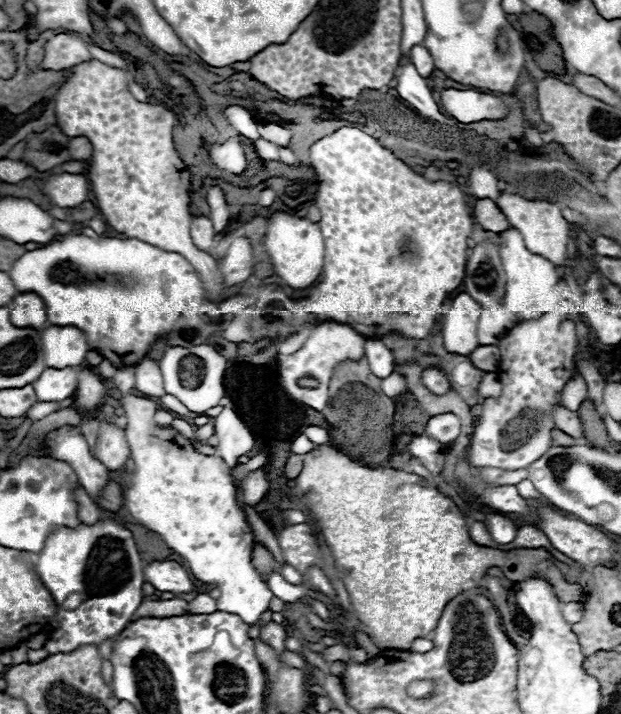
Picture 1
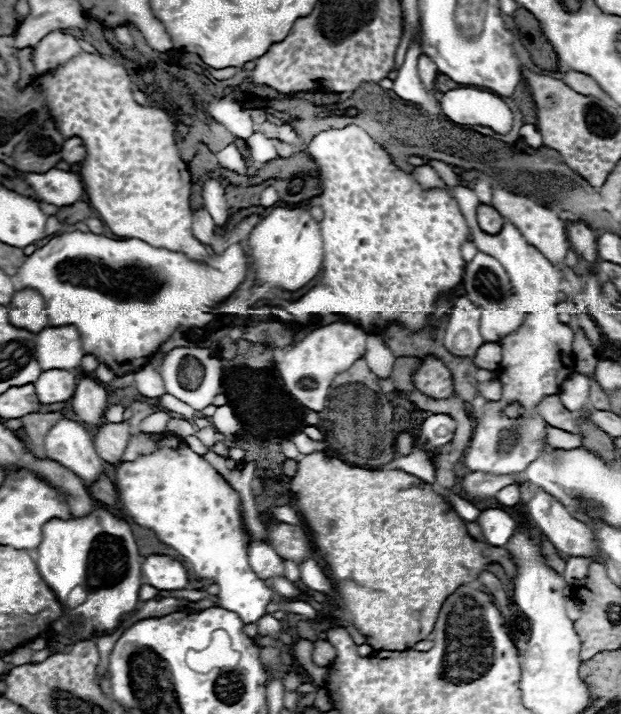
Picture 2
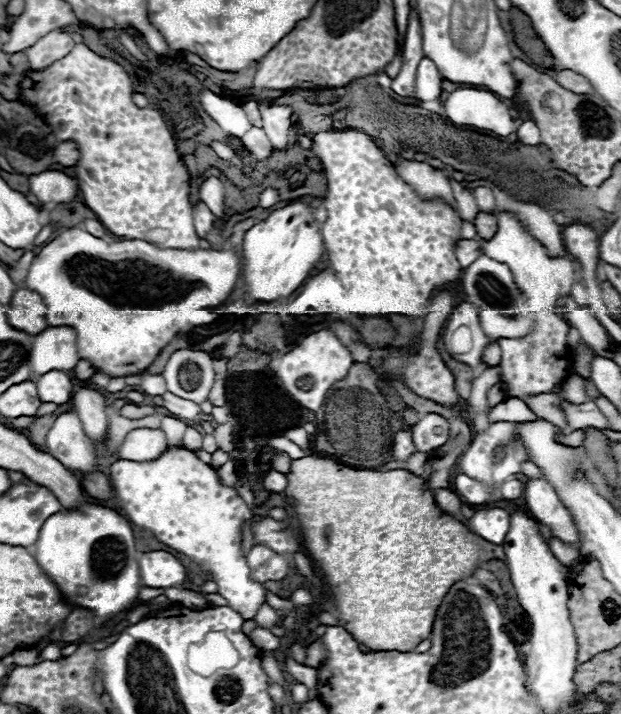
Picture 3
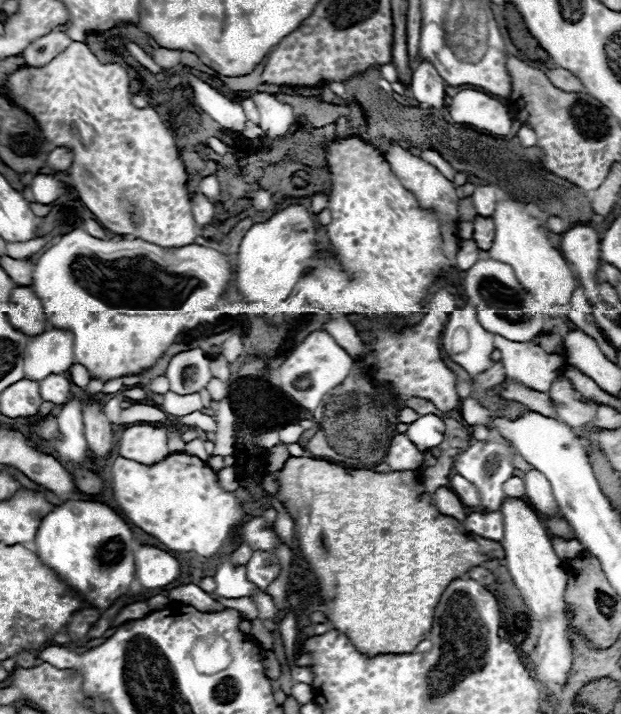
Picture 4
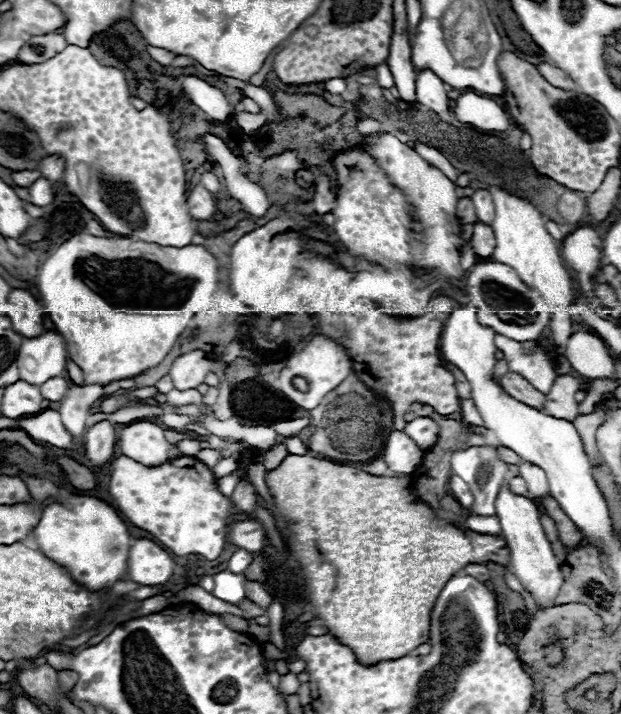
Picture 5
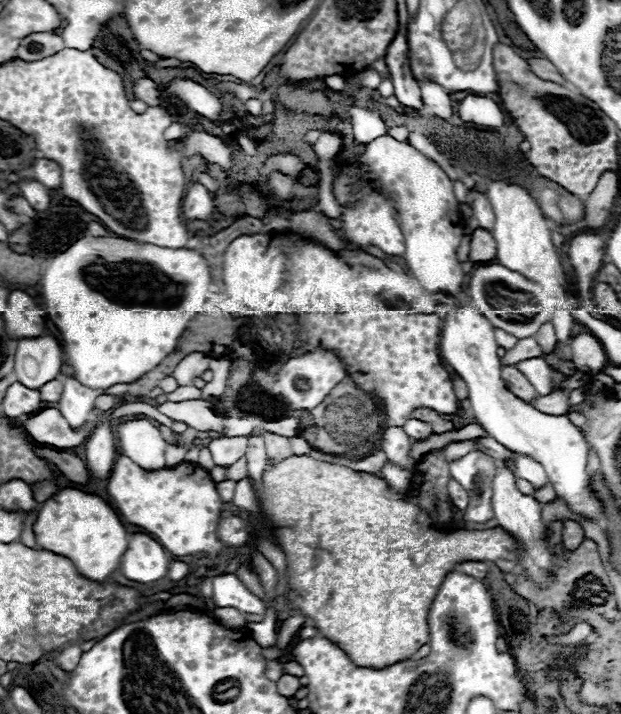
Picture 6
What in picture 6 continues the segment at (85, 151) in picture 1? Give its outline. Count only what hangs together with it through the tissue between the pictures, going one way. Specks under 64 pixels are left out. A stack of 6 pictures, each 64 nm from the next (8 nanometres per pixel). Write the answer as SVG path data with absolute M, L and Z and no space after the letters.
M48 158L34 160L34 166L30 168L30 174L34 176L34 180L42 182L50 190L60 186L60 164L54 162L54 160L48 160Z

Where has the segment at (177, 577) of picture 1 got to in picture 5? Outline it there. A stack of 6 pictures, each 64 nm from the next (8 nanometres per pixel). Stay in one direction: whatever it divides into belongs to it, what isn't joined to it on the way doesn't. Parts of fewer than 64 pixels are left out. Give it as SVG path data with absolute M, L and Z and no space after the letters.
M140 538L132 544L128 566L130 580L142 586L160 586L174 576L174 568L176 562L158 544L146 538Z

